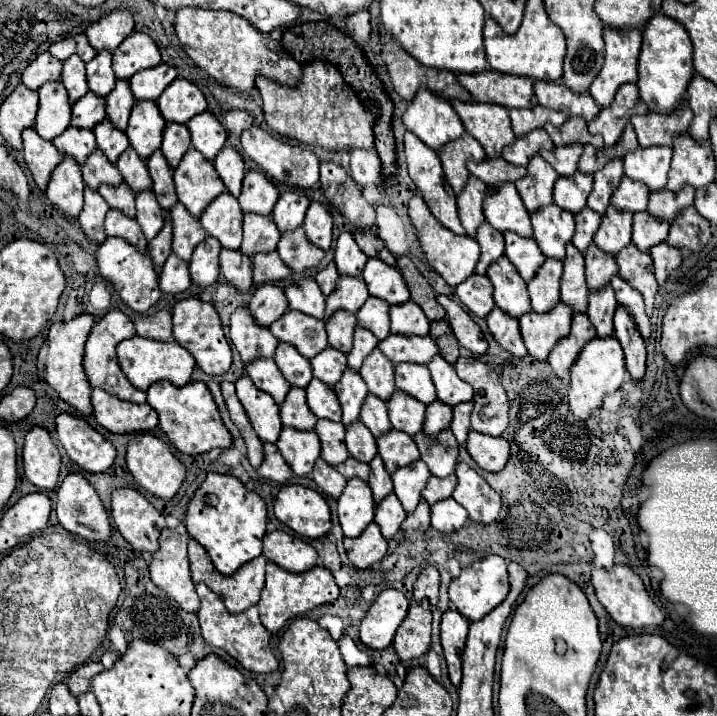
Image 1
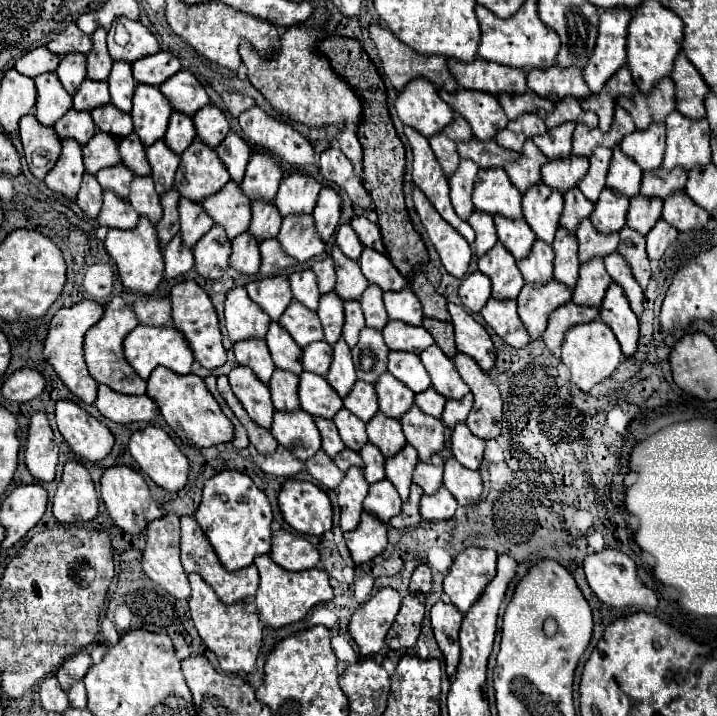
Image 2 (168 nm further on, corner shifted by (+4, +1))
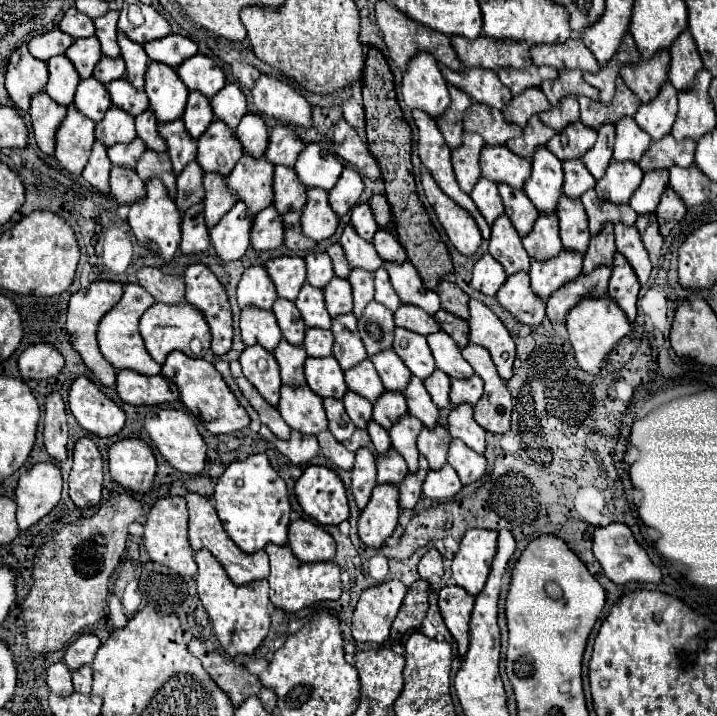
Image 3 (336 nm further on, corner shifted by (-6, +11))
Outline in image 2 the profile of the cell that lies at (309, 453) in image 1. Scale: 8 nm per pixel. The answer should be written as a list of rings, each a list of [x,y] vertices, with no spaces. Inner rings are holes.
[[[302,408],[292,412],[274,412],[270,432],[302,462],[320,450],[320,432],[314,424],[314,418],[308,416]]]

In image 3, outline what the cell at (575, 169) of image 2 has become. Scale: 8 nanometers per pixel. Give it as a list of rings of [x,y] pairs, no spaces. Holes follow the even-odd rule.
[[[582,122],[570,124],[570,128],[564,128],[558,132],[546,148],[560,160],[578,160],[582,158],[596,142],[596,132],[590,132]]]

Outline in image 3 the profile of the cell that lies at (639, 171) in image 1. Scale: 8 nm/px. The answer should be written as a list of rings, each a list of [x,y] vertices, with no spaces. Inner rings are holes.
[[[666,84],[666,88],[662,90],[662,96],[658,96],[658,100],[654,100],[654,104],[642,104],[638,108],[638,112],[634,114],[636,124],[644,132],[648,132],[654,142],[662,140],[672,130],[672,124],[674,124],[676,112],[678,112],[676,94],[678,92],[674,90],[674,86]]]

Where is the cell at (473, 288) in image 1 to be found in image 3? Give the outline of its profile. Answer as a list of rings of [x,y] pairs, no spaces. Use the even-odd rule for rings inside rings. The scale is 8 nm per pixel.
[[[484,254],[476,264],[474,264],[474,274],[472,274],[472,286],[486,294],[486,296],[494,296],[498,292],[498,288],[506,282],[506,272],[504,268],[490,256]]]

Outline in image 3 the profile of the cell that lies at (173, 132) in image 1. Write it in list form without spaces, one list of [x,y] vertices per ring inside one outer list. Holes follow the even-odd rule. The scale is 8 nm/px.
[[[190,92],[188,96],[188,104],[186,104],[186,112],[182,116],[188,134],[198,140],[200,134],[210,126],[210,122],[214,120],[210,102],[206,100],[206,96],[198,96],[198,92]]]

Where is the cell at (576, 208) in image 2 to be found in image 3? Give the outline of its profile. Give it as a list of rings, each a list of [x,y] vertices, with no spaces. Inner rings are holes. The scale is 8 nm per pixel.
[[[570,160],[564,162],[564,194],[572,200],[578,200],[584,192],[592,190],[596,186],[596,180],[586,172],[582,160]]]

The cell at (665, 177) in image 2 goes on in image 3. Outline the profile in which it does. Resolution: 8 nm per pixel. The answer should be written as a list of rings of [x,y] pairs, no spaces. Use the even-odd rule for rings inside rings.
[[[666,136],[666,140],[658,140],[658,144],[650,144],[650,152],[646,152],[646,158],[642,158],[642,172],[650,170],[660,170],[666,168],[670,170],[672,166],[682,166],[688,168],[694,164],[694,152],[696,144],[678,144],[672,136]]]

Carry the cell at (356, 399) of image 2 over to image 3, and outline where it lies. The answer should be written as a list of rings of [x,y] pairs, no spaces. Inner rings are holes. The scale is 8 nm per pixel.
[[[364,360],[362,364],[350,368],[350,372],[344,372],[346,376],[346,384],[352,392],[364,396],[368,402],[376,402],[384,388],[382,388],[382,382],[380,382],[380,376],[374,368],[374,364],[370,360]]]

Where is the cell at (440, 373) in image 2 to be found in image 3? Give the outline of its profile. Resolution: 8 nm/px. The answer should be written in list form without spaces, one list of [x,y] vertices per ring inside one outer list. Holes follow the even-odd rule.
[[[440,330],[436,334],[430,334],[428,336],[428,346],[430,346],[432,354],[434,354],[436,366],[444,374],[448,374],[450,378],[464,380],[464,378],[472,378],[474,376],[472,366],[462,358],[458,344],[446,332]]]

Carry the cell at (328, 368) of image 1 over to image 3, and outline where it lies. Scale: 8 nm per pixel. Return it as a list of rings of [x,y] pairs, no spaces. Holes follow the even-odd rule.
[[[308,328],[306,330],[304,350],[308,356],[314,356],[314,358],[332,356],[332,346],[334,346],[332,330],[320,330],[320,328]]]

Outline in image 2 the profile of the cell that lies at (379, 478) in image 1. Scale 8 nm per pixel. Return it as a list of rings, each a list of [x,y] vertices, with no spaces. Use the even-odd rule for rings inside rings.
[[[366,444],[360,450],[360,456],[364,460],[364,476],[368,480],[368,484],[380,482],[386,474],[384,474],[384,456],[380,454],[380,450],[374,444]]]

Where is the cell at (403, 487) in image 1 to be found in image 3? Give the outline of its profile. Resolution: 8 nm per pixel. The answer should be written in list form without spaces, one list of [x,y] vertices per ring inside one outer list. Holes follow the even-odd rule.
[[[404,416],[398,424],[394,424],[394,428],[390,428],[390,440],[392,440],[392,448],[406,460],[410,474],[418,472],[418,434],[422,430],[422,422],[414,420],[414,416]]]

